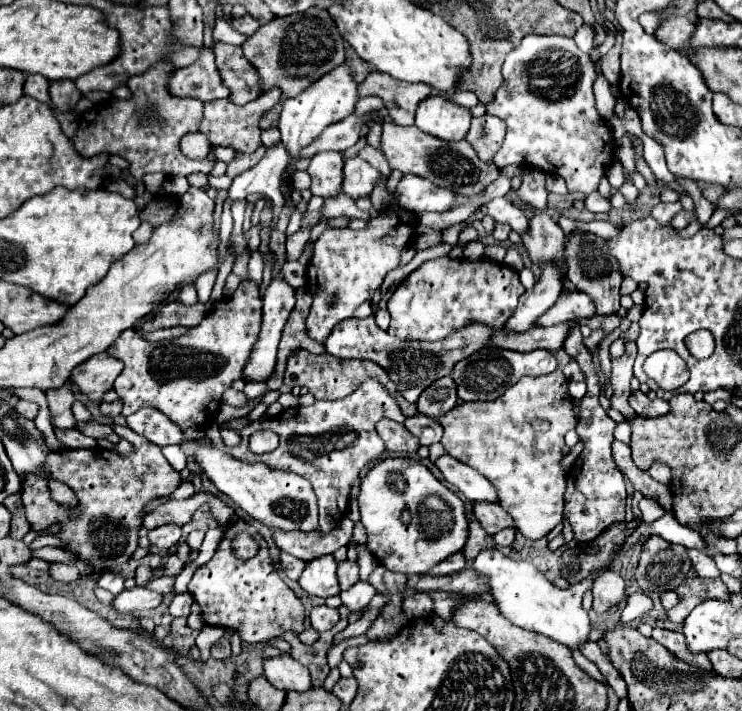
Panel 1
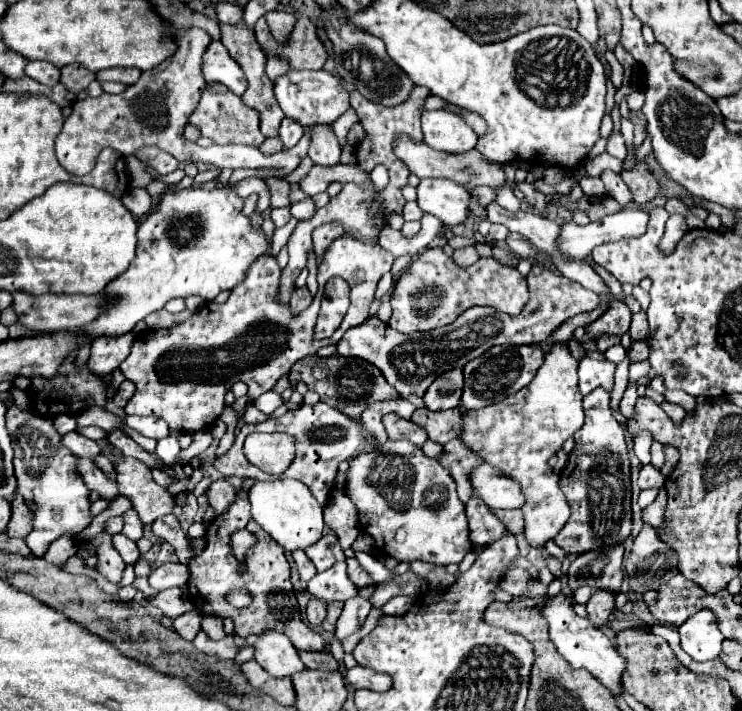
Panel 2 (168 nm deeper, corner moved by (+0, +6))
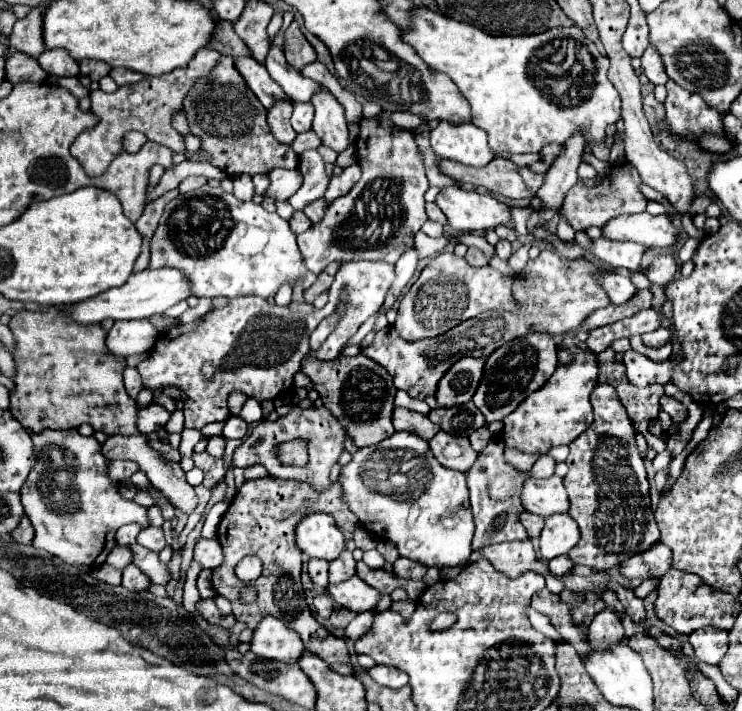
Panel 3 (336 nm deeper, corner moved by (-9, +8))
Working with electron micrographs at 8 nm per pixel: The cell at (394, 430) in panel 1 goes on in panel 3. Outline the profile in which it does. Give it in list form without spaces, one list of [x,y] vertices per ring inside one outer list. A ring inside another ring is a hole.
[[[396,408],[394,410],[394,428],[396,430],[406,430],[406,432],[416,432],[424,440],[430,440],[440,428],[438,424],[430,422],[428,416],[408,410],[408,408]]]

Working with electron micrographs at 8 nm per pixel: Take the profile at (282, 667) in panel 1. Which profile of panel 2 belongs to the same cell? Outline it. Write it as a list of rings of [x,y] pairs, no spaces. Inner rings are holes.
[[[265,632],[261,634],[259,642],[255,644],[255,660],[265,668],[271,676],[293,676],[297,672],[303,672],[305,666],[299,660],[297,648],[291,644],[285,634],[277,632]]]

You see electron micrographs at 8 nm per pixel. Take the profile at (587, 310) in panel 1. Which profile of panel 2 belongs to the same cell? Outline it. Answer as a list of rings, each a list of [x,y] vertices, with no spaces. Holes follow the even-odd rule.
[[[533,264],[527,276],[527,285],[530,292],[529,302],[517,316],[507,316],[493,308],[475,306],[465,310],[457,318],[457,322],[451,322],[449,326],[413,334],[401,334],[389,328],[377,316],[371,316],[363,324],[353,326],[343,334],[337,344],[337,352],[341,356],[355,356],[373,362],[385,374],[387,382],[401,394],[401,398],[421,408],[425,390],[445,370],[461,368],[465,362],[477,358],[495,344],[541,344],[557,326],[561,326],[561,322],[575,314],[593,310],[601,302],[601,298],[591,290],[553,272],[543,264]]]

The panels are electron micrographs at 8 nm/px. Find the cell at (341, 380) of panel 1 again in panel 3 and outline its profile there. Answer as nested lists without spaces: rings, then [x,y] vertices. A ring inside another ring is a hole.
[[[358,354],[354,358],[338,356],[336,360],[330,362],[306,360],[302,372],[312,380],[314,390],[320,394],[324,406],[342,424],[346,436],[352,438],[356,446],[378,444],[394,432],[392,410],[396,388],[386,368],[382,368],[378,362],[370,360],[364,354]]]

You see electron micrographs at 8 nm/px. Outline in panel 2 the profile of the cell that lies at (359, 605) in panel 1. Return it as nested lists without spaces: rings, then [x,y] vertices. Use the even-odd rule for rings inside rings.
[[[353,596],[345,602],[345,608],[343,608],[343,614],[339,616],[337,620],[337,630],[335,630],[335,636],[339,640],[355,634],[361,630],[367,614],[371,610],[371,602],[361,598],[361,596]]]

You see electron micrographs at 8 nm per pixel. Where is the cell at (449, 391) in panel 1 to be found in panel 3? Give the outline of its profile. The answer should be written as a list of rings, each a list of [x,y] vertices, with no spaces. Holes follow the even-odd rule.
[[[466,356],[452,364],[438,382],[438,406],[460,406],[472,400],[484,372],[484,358]]]

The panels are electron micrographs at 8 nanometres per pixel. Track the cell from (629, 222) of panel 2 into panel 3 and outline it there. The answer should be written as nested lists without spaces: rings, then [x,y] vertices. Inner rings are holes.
[[[642,212],[610,220],[610,224],[602,230],[602,236],[612,240],[632,240],[646,248],[670,248],[678,246],[682,234],[666,214],[652,216]]]

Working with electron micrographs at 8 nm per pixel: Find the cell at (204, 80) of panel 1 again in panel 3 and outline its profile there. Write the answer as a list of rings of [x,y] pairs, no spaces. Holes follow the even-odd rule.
[[[254,58],[236,60],[236,68],[238,68],[238,72],[242,72],[242,76],[248,82],[250,90],[258,96],[258,100],[262,102],[262,106],[266,110],[272,108],[276,100],[290,100],[286,96],[286,92],[270,78],[264,64],[258,64]]]

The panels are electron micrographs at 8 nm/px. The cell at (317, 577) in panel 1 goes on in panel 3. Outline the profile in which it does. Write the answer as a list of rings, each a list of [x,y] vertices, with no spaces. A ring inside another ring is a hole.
[[[352,576],[350,580],[346,580],[346,584],[330,584],[328,594],[338,604],[342,604],[342,608],[348,608],[356,614],[368,612],[370,608],[374,610],[380,600],[380,592],[368,586],[366,582],[362,582],[358,576]]]

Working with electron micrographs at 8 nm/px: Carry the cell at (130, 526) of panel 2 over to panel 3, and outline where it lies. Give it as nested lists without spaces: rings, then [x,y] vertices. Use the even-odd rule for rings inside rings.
[[[46,430],[32,434],[38,454],[36,468],[22,486],[22,506],[36,536],[32,546],[50,552],[76,568],[98,568],[106,562],[120,526],[136,522],[148,526],[148,508],[126,500],[118,492],[118,482],[108,478],[110,460],[102,454],[96,438],[86,438],[78,430]]]

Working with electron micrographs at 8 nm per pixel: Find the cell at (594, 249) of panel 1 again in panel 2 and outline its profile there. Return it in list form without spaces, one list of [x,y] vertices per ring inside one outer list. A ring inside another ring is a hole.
[[[611,302],[609,308],[601,314],[601,318],[597,318],[595,322],[591,322],[587,326],[587,332],[591,336],[601,336],[601,334],[625,334],[629,330],[629,322],[631,322],[631,310],[627,308],[627,304],[623,302]]]

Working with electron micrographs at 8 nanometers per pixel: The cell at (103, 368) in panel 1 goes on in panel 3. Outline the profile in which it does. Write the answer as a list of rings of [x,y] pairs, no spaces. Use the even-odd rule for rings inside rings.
[[[118,320],[108,332],[106,346],[116,356],[132,356],[148,352],[156,342],[156,328],[150,320]]]

